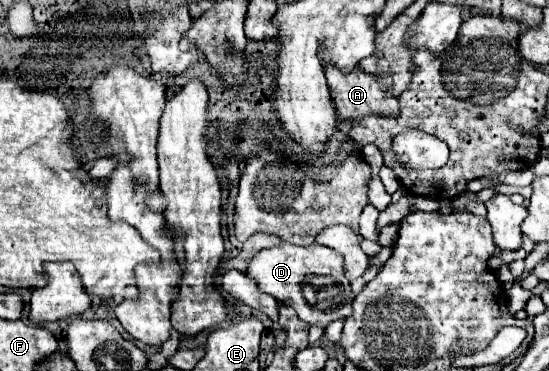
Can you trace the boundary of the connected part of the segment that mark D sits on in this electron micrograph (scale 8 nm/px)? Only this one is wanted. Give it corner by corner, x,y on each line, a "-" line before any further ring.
284,242
282,246
270,248
270,250
260,250
248,264
246,276
254,278
258,282
260,292
266,292
270,296
274,296
278,302
288,304
296,310
296,314
300,316
300,320
304,320
308,326
320,326
326,328
330,322
334,320
344,320
350,316
352,308
330,308
326,312
316,310
314,306
310,306
302,294
302,286
304,286
304,278
306,276
344,276
344,268
342,268
342,258
338,256
336,250
326,248
326,246
294,246
290,242

